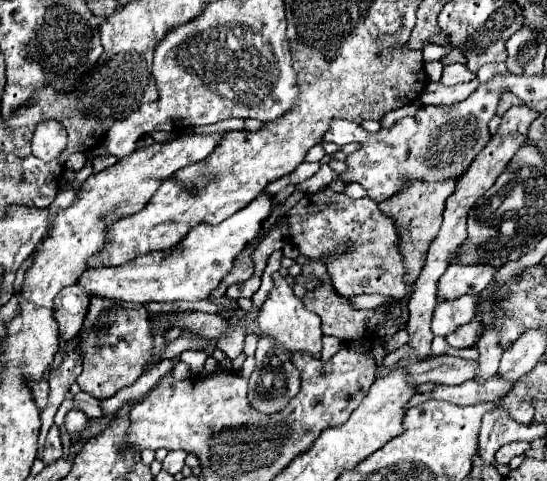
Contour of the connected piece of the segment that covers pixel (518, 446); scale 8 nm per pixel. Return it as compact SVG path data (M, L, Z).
M520 441L512 442L512 444L506 444L506 446L502 446L502 448L498 450L496 460L498 460L500 464L506 464L506 462L508 462L508 460L506 460L506 456L522 456L522 454L524 454L530 446L531 443Z

